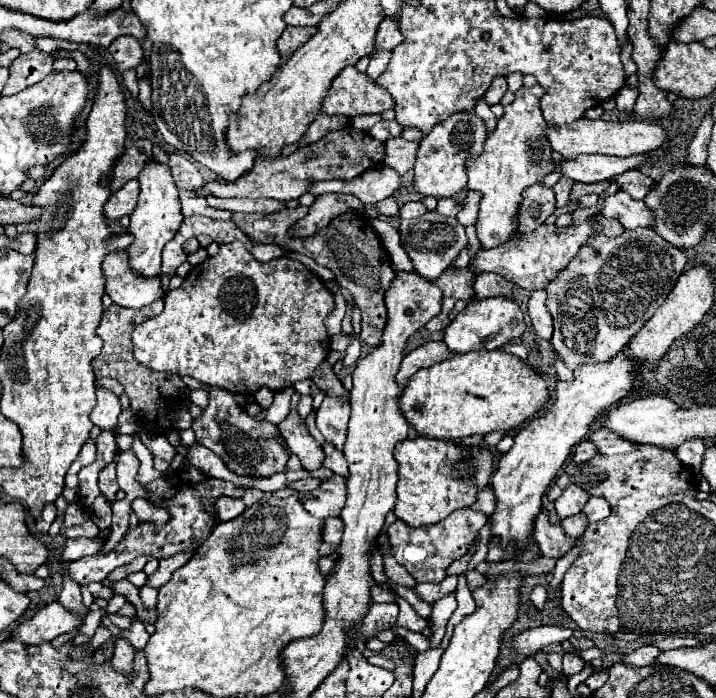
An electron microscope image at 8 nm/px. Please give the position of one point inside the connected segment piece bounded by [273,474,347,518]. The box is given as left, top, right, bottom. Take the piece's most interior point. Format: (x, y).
(328, 500)

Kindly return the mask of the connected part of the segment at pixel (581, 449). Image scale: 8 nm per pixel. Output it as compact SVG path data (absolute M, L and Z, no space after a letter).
M583 440L581 444L577 444L575 446L575 452L573 452L573 456L571 456L571 464L573 466L579 466L579 464L585 464L591 456L595 456L597 454L597 448L589 442L589 440Z

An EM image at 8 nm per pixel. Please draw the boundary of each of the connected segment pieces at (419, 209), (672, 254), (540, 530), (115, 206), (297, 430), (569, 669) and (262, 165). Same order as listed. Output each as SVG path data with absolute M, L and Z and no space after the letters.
M407 202L401 206L399 210L399 216L403 220L411 220L411 218L417 218L417 216L423 216L427 212L427 208L421 204L421 202Z
M651 228L625 230L617 238L593 234L577 258L549 282L547 308L553 316L553 350L575 370L583 362L605 362L621 352L663 304L685 270L683 250L671 246Z
M545 508L541 510L541 516L537 516L533 520L533 524L535 524L533 536L539 542L539 548L541 548L543 556L561 558L575 544L575 538L565 536L559 526L549 524L549 512Z
M129 180L121 190L113 192L105 202L105 216L109 220L119 220L123 216L129 216L137 204L137 196L139 196L139 182Z
M299 392L293 394L291 398L291 412L289 416L279 424L279 430L283 434L283 438L287 440L289 450L299 456L301 464L305 470L319 470L321 462L323 462L323 448L315 442L315 438L309 434L305 422L299 418L297 414L297 402L299 402Z
M575 654L563 656L563 674L569 674L569 676L579 674L583 670L583 666L585 666L585 662L579 656L575 656Z
M349 125L325 134L321 140L299 148L291 156L263 158L259 156L249 170L237 182L211 180L195 190L197 196L221 196L221 198L275 198L275 200L293 200L307 192L309 184L315 180L333 180L333 178L353 178L372 167L379 166L383 160L383 142L375 140L366 131L354 129Z

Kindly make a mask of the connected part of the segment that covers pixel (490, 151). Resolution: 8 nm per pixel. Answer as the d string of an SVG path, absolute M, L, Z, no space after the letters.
M541 84L521 86L515 92L515 100L505 106L505 114L489 134L483 152L469 162L469 188L483 194L479 204L479 220L475 226L481 248L495 248L509 240L509 236L517 230L515 214L521 204L521 192L527 186L541 182L545 174L553 172L551 146L543 134L547 122L539 110L539 100L543 94L545 88Z

